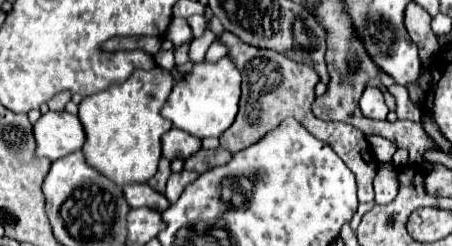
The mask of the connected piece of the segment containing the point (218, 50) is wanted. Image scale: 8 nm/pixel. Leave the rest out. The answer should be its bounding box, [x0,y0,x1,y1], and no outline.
[204,41,226,63]

